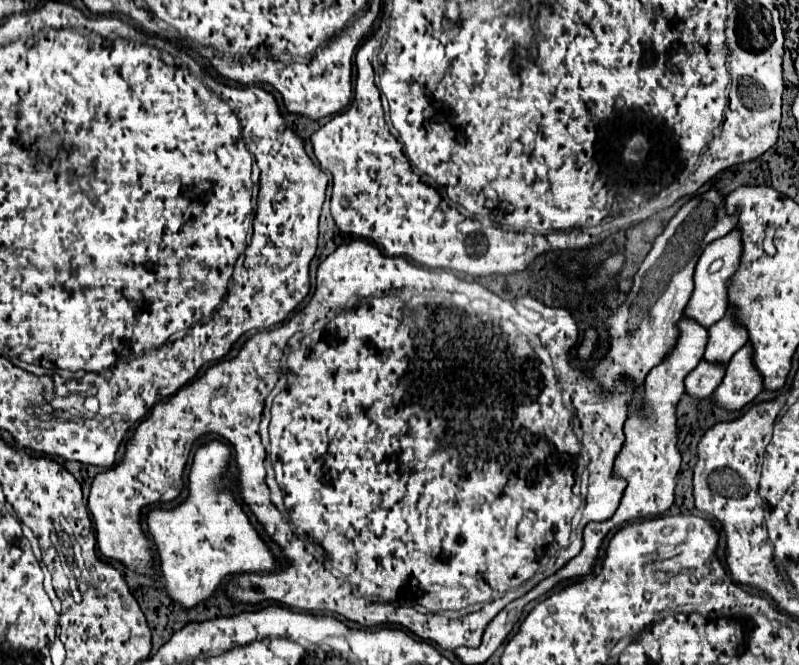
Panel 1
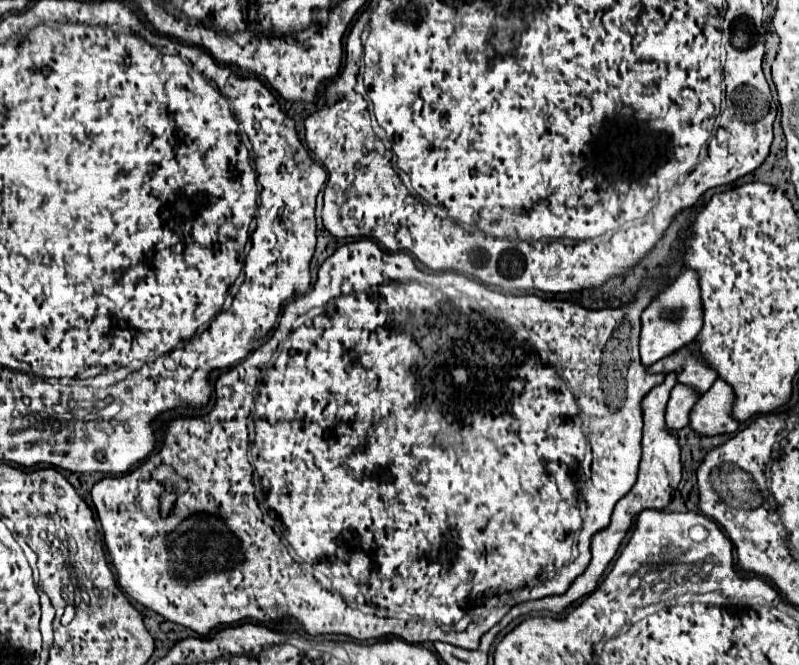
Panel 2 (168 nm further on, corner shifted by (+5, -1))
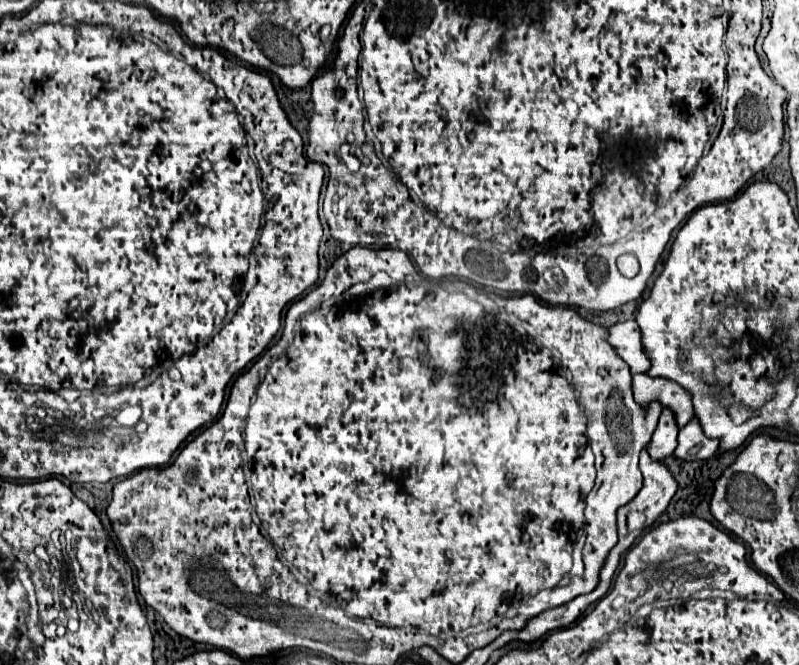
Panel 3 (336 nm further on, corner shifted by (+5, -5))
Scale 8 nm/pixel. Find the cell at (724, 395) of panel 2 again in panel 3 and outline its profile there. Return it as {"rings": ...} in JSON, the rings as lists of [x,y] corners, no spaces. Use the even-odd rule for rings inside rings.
{"rings":[[[691,419],[681,431],[679,431],[679,445],[675,449],[675,459],[681,461],[697,461],[697,459],[709,459],[715,455],[719,447],[717,439],[707,439],[701,431],[701,425],[697,419]]]}

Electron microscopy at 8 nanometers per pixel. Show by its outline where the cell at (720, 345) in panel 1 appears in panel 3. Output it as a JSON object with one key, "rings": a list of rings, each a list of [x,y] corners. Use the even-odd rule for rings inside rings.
{"rings":[[[645,373],[633,375],[633,395],[639,405],[649,405],[651,401],[661,401],[663,409],[673,409],[679,429],[683,429],[693,419],[691,397],[681,385],[667,379],[645,377]]]}

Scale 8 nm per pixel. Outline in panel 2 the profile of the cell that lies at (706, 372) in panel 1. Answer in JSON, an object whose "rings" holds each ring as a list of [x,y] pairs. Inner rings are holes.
{"rings":[[[677,383],[673,387],[671,399],[667,403],[667,415],[665,415],[669,429],[681,429],[681,427],[689,425],[689,413],[693,409],[693,405],[697,403],[697,399],[699,397],[687,385]]]}

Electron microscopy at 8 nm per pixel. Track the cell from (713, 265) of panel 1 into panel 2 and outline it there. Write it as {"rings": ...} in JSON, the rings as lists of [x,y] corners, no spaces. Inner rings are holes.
{"rings":[[[685,269],[663,293],[659,293],[651,305],[641,315],[641,361],[643,365],[653,365],[655,361],[671,355],[673,351],[691,343],[697,333],[701,331],[703,317],[701,317],[701,293],[699,293],[699,277],[697,271]]]}

